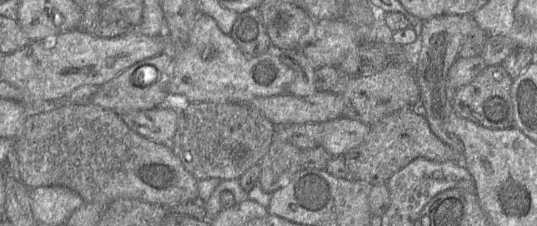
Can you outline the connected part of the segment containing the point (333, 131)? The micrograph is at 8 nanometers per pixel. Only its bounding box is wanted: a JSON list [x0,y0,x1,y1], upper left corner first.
[320,117,371,156]

